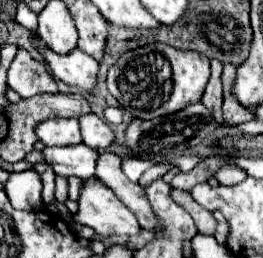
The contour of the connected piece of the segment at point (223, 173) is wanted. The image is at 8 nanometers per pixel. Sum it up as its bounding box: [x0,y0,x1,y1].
[215,165,247,186]

